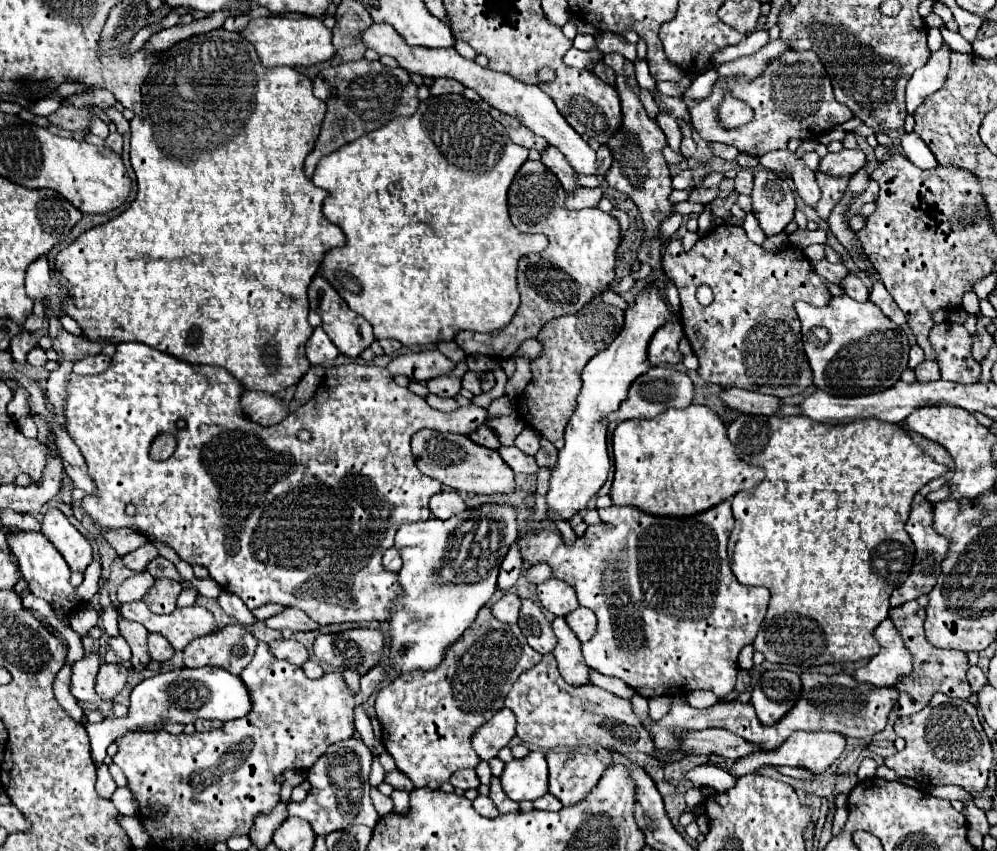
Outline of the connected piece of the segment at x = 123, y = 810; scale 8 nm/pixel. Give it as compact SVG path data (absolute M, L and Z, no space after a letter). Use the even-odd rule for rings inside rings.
M116 788L116 792L112 794L112 802L120 814L136 816L136 800L132 798L132 792L128 788Z

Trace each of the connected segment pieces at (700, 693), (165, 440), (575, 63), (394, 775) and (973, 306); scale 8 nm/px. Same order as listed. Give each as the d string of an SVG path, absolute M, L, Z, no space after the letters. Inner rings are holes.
M694 690L687 694L687 702L691 706L699 709L714 706L718 701L718 697L713 692L707 690Z
M168 432L164 434L158 434L158 438L152 442L152 448L150 448L150 458L154 460L166 460L168 456L172 456L176 448L176 438Z
M570 48L566 54L564 54L564 64L570 66L570 68L578 68L582 70L588 62L592 60L598 60L602 58L602 52L596 48L592 52L582 52L582 50L576 50L576 48Z
M400 770L388 772L388 774L386 774L386 782L388 782L392 788L396 788L396 790L406 790L406 792L410 792L410 790L414 788L414 784L410 782L410 778L408 778L406 774L402 774Z
M968 292L968 296L962 300L962 308L968 312L968 314L978 314L980 312L980 300L974 292Z

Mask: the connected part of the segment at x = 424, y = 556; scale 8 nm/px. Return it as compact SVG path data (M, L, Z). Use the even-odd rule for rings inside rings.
M482 504L474 510L466 510L448 520L426 520L418 524L404 524L394 546L400 550L404 560L402 570L398 572L404 596L394 602L392 612L392 642L390 642L390 670L400 676L412 670L430 670L442 662L448 644L458 640L462 632L474 622L478 610L486 606L496 592L498 568L518 538L518 518L516 508L510 504Z

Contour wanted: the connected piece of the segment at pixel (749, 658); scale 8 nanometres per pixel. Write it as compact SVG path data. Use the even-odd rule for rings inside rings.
M752 644L745 646L741 650L738 656L738 666L741 669L750 671L754 667L754 663L753 663L754 652L755 650Z

